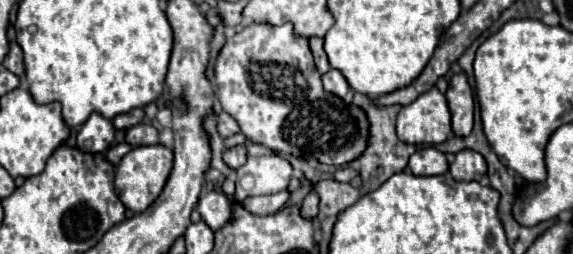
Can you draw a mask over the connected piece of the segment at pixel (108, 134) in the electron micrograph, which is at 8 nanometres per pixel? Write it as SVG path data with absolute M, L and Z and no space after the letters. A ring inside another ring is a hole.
M92 114L78 132L78 148L90 154L104 152L114 140L114 126L108 118L100 114Z

